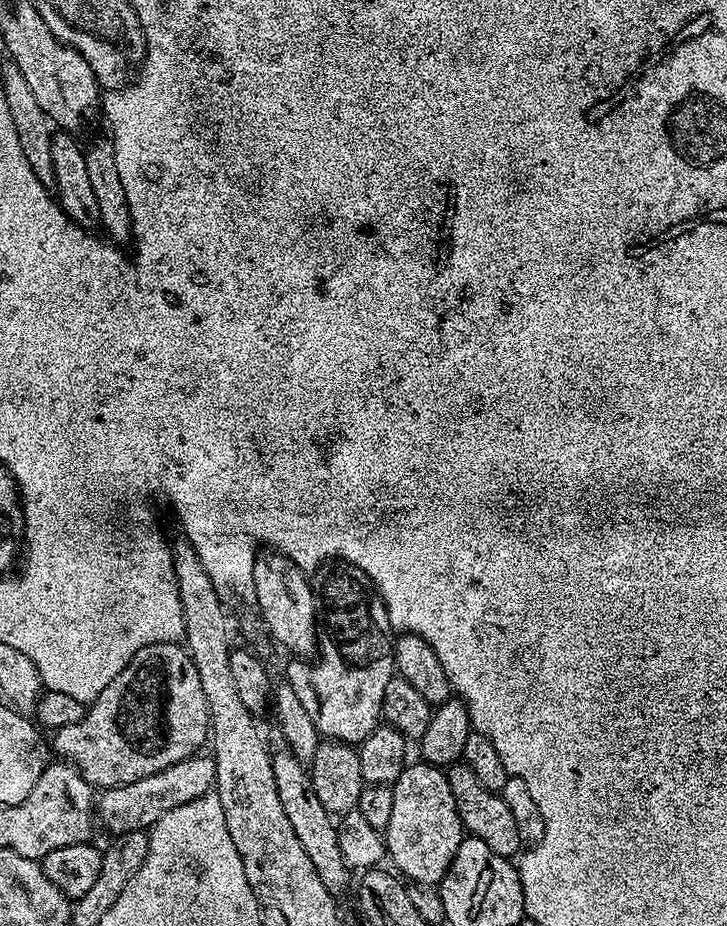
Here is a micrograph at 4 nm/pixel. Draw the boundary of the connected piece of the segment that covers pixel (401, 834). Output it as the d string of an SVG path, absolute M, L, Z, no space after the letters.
M415 763L407 765L391 787L394 811L386 830L386 852L397 869L392 868L405 881L416 886L436 886L444 879L466 833L454 806L454 794L450 794L447 775L432 764Z

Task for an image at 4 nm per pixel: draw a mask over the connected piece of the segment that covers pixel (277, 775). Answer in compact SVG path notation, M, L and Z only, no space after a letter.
M291 754L273 755L274 786L278 786L278 798L282 801L282 811L290 821L294 834L298 834L298 842L302 842L302 850L306 850L310 862L314 862L314 870L318 870L318 878L326 885L326 890L337 898L343 898L348 892L348 883L353 883L354 876L348 864L342 858L342 849L338 847L337 821L328 815L326 806L318 802L318 794L314 794L309 769L305 761L294 758Z

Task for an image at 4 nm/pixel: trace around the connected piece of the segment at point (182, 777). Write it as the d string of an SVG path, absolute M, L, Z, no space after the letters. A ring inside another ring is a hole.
M193 754L166 770L158 770L158 774L150 774L150 778L142 778L126 786L103 789L95 801L94 812L99 823L101 820L112 834L148 830L170 810L213 791L215 782L216 763L212 761L211 755Z

